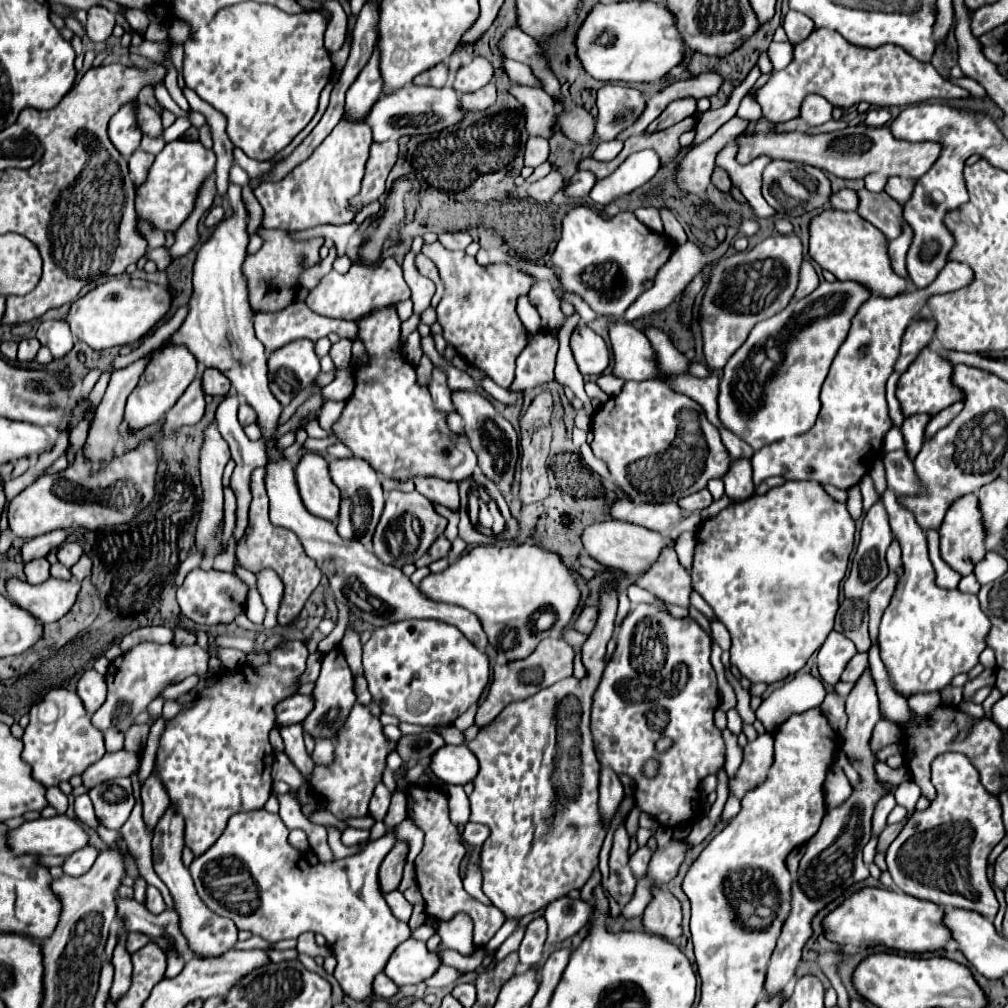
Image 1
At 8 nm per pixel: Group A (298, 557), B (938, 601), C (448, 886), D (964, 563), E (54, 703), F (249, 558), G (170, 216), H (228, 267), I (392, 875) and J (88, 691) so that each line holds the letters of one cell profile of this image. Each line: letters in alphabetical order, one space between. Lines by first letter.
A F
B
C
D
E
G
H
I
J

